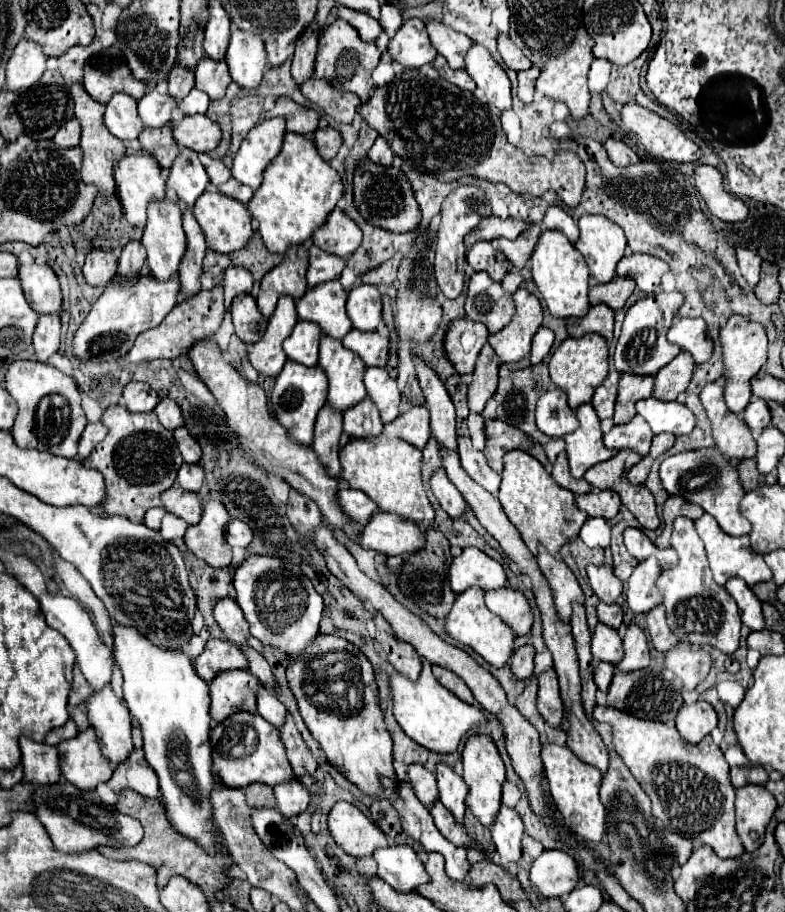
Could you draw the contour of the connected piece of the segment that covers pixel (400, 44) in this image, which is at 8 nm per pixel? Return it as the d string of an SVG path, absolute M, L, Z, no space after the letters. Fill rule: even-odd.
M418 18L406 20L396 36L388 44L388 54L404 68L420 68L436 58L436 50L430 44L424 22Z

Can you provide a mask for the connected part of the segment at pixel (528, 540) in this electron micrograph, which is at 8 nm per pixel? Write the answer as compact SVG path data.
M520 450L508 452L504 458L498 500L534 556L538 556L538 546L544 546L552 556L556 556L562 546L578 538L578 532L588 518L574 506L570 490L562 490L536 458Z

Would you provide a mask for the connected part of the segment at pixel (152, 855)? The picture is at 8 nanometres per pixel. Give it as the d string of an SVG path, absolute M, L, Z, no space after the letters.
M126 788L120 792L114 808L122 814L128 814L128 816L140 820L140 824L144 826L144 840L140 840L132 848L126 848L126 858L140 860L140 862L154 866L156 876L158 876L158 882L156 882L158 888L164 888L172 876L184 876L186 880L196 884L204 894L210 896L210 894L222 890L230 882L228 876L224 874L224 868L228 868L232 864L230 854L210 856L200 846L194 846L194 842L182 838L182 834L174 834L174 830L170 830L170 824L166 820L164 806L156 798L144 798L138 792Z

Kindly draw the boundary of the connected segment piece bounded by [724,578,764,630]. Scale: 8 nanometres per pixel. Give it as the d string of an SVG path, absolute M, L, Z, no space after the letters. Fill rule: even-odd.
M732 578L724 586L728 594L736 600L742 616L742 624L746 624L750 630L762 630L764 628L764 618L762 618L762 604L754 596L754 592L742 582L740 578Z

